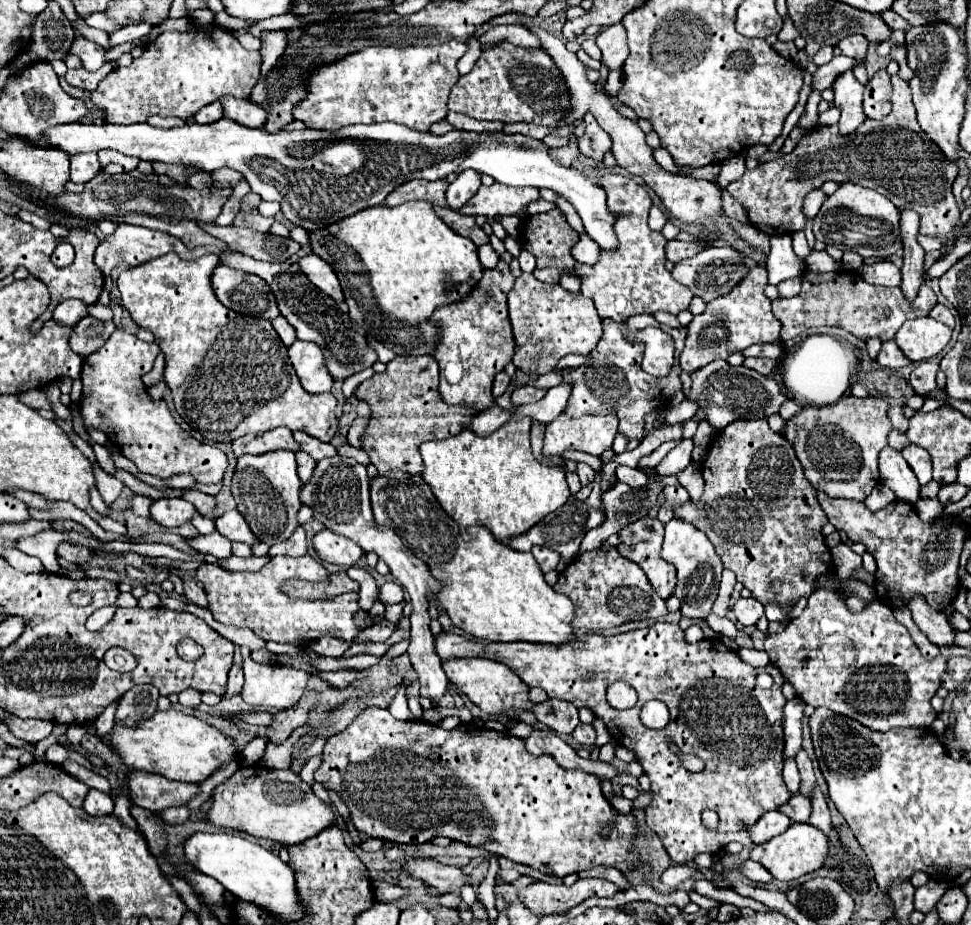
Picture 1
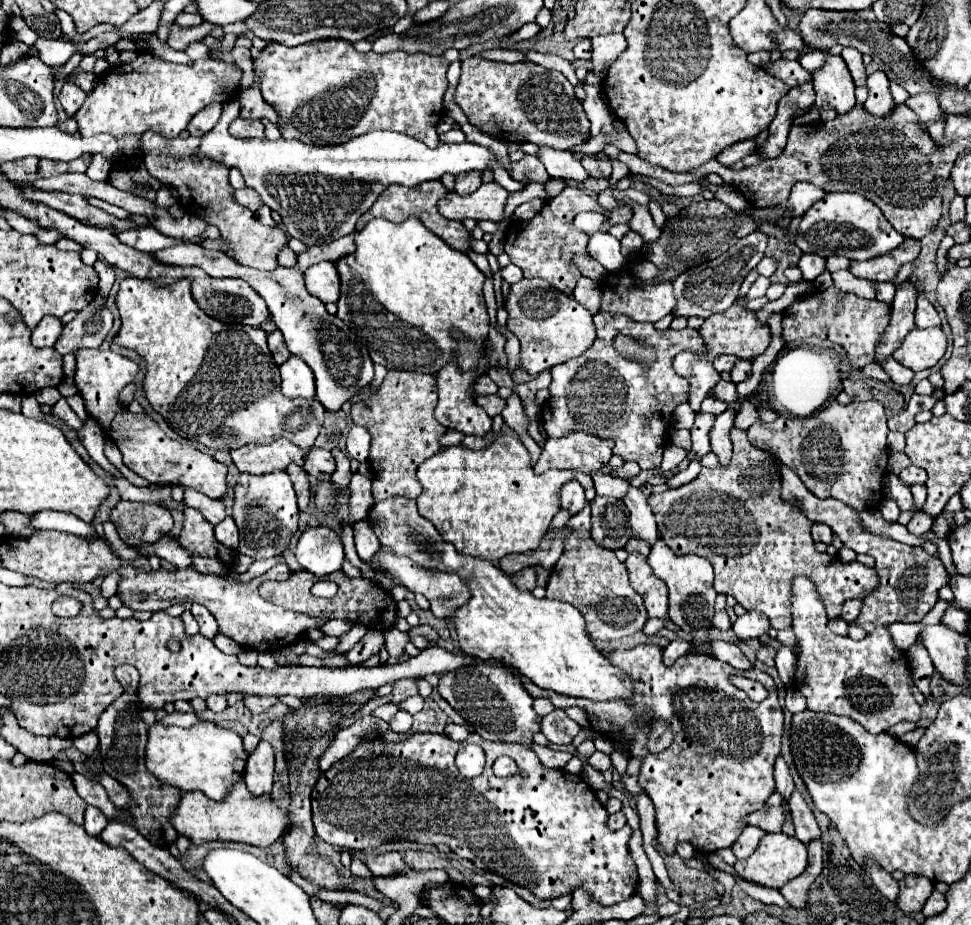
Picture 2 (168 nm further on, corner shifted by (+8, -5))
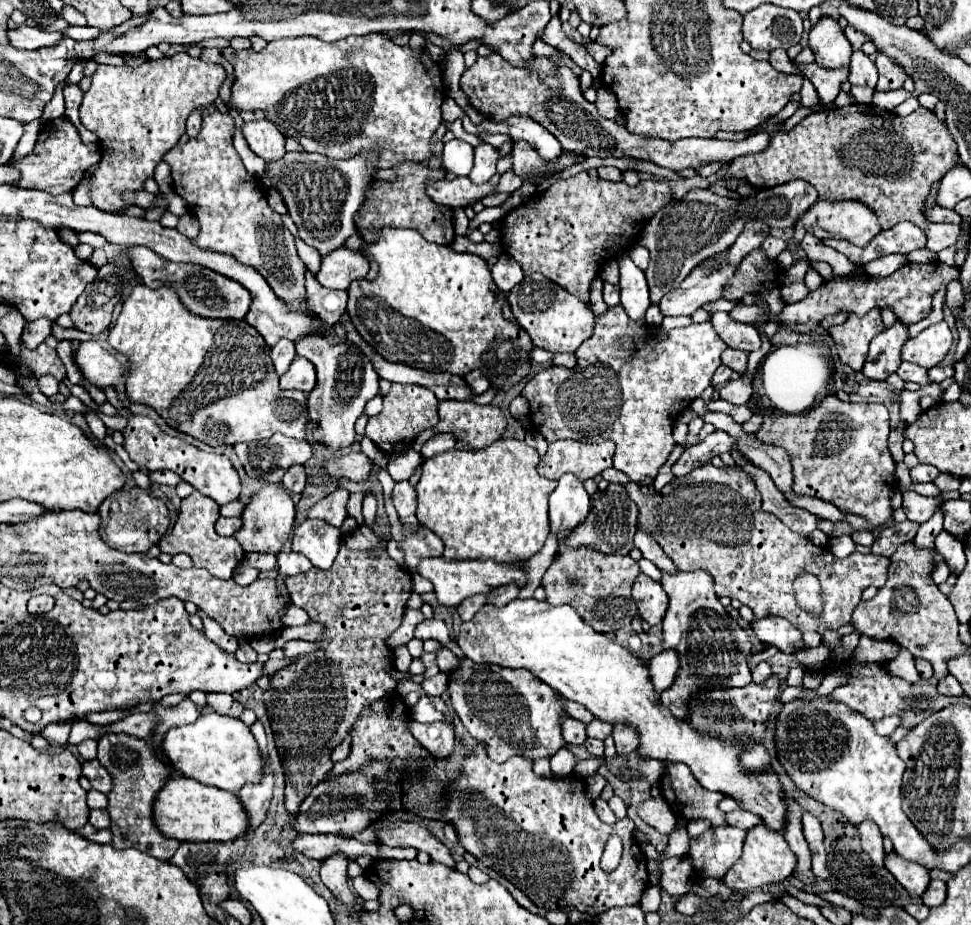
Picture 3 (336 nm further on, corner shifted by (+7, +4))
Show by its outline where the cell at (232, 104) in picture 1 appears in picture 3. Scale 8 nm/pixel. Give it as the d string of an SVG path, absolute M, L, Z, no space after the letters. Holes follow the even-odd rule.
M252 121L244 125L244 137L250 145L250 149L260 155L266 163L278 161L284 157L284 135L278 131L276 125L270 121Z

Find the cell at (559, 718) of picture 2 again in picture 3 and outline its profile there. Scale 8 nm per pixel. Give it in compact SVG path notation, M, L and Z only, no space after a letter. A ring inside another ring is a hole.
M572 717L564 719L562 731L564 731L564 739L566 739L566 743L582 745L582 743L586 741L586 725L582 725L580 721L576 721L576 719L572 719Z

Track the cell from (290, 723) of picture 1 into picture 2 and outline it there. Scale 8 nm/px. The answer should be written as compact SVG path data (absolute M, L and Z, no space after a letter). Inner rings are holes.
M259 742L253 754L247 760L243 782L255 794L269 794L273 786L273 768L275 768L275 750L269 742Z

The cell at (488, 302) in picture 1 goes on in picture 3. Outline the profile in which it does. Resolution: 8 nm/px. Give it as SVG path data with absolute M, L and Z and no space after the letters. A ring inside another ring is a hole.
M440 401L440 421L436 433L452 433L458 441L472 447L474 451L490 447L502 439L506 431L506 419L500 407L476 405L468 401Z

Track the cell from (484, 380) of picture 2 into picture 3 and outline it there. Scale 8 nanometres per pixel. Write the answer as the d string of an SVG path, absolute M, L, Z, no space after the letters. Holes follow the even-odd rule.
M472 371L472 373L464 375L464 381L468 383L468 387L470 387L470 391L472 391L474 395L482 395L482 393L486 393L486 391L490 389L488 379L486 379L480 371Z

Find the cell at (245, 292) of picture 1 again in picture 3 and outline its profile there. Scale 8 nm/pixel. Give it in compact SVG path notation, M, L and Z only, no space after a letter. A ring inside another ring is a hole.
M128 247L126 255L132 261L136 275L140 277L140 281L146 287L150 287L150 289L158 289L162 285L172 287L176 291L178 299L182 301L182 305L192 315L206 317L206 319L244 319L244 315L250 309L252 297L244 287L240 287L236 281L232 281L220 273L204 269L202 265L174 263L174 261L160 257L158 253L154 253L148 247Z

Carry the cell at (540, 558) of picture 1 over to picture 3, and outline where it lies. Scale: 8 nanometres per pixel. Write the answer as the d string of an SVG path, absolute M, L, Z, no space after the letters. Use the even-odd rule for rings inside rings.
M512 583L510 585L502 585L502 587L498 587L498 589L494 589L494 591L490 591L486 595L486 603L494 605L494 607L502 607L502 605L510 603L512 599L516 599L518 593L520 593L520 589L516 585L512 585Z

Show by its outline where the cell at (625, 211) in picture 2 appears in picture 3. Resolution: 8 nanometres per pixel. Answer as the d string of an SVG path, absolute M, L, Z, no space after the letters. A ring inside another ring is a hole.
M582 171L570 179L558 179L542 195L536 195L524 201L522 205L518 205L516 209L512 209L510 213L506 213L500 223L502 249L520 263L524 275L542 273L556 285L576 295L580 301L588 303L590 281L600 273L602 265L630 251L638 243L644 223L648 223L648 219L652 219L670 201L672 201L672 189L666 181L648 179L630 187L624 181L608 183L604 179L592 179L586 171Z

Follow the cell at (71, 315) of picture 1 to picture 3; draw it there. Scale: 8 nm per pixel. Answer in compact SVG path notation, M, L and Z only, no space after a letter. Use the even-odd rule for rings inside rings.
M36 319L26 323L24 333L22 333L22 343L28 349L36 349L40 343L44 343L44 339L50 335L52 331L52 321L50 319Z

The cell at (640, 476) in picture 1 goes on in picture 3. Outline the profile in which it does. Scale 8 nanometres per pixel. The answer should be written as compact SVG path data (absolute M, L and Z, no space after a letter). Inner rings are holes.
M638 531L636 537L634 537L634 545L640 549L642 557L648 559L648 561L652 561L660 571L664 571L664 573L676 573L678 571L676 565L674 565L674 561L660 549L660 545L654 543L652 535L648 535L644 531Z

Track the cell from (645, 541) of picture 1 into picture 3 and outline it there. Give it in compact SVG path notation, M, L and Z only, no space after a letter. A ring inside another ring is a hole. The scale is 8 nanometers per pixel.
M640 573L640 579L632 587L632 599L638 605L640 617L650 627L658 625L664 619L664 613L668 609L668 597L664 595L662 585L652 581L648 575Z

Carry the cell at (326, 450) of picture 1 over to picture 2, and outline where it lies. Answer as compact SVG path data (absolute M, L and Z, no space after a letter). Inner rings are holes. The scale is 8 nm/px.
M311 448L305 456L305 472L315 476L315 478L321 478L321 476L331 476L335 472L335 460L331 456L329 450L323 450L323 448Z

